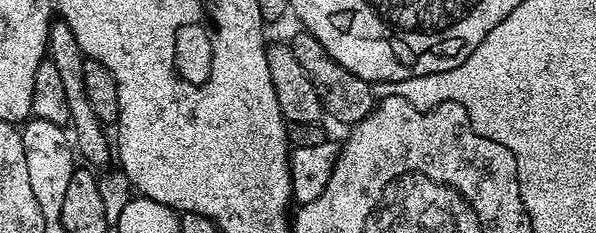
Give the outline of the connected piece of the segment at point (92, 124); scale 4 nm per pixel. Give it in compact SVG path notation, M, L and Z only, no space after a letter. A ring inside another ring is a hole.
M57 19L48 30L47 59L54 62L58 74L62 78L62 86L66 89L66 103L70 106L70 132L74 137L74 148L79 159L85 165L100 170L103 164L113 163L114 148L110 136L106 133L106 125L94 114L90 102L86 102L86 86L84 85L84 61L86 59L82 46L78 46L78 38L74 38L74 30L70 30L67 22ZM76 135L76 136L75 136ZM84 159L84 160L83 160Z

